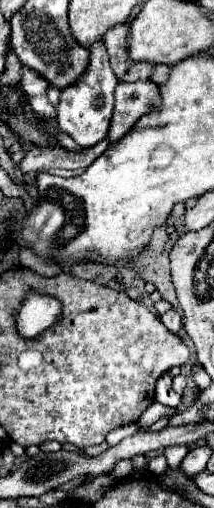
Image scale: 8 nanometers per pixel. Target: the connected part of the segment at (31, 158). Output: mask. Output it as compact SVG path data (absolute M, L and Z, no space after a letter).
M105 138L103 142L79 150L79 152L71 152L65 150L61 146L55 148L31 148L25 158L21 160L21 172L39 172L39 170L51 170L51 168L65 168L65 170L77 170L77 168L87 168L95 162L95 158L99 158L107 148L109 148L109 140Z

